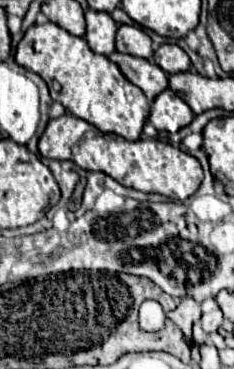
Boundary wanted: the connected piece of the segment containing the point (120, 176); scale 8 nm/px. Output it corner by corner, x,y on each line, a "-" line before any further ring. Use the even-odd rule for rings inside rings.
64,114
48,122
44,134
40,136
38,150
44,158
72,160
82,170
104,172
116,182
120,182
122,186
148,192
148,194
162,194
166,198
180,200
180,202
190,198
200,188
200,182
202,182
200,162
194,156
174,148
172,144
164,144
158,140
154,142
148,138
130,142
116,134
104,134
96,126
72,114

